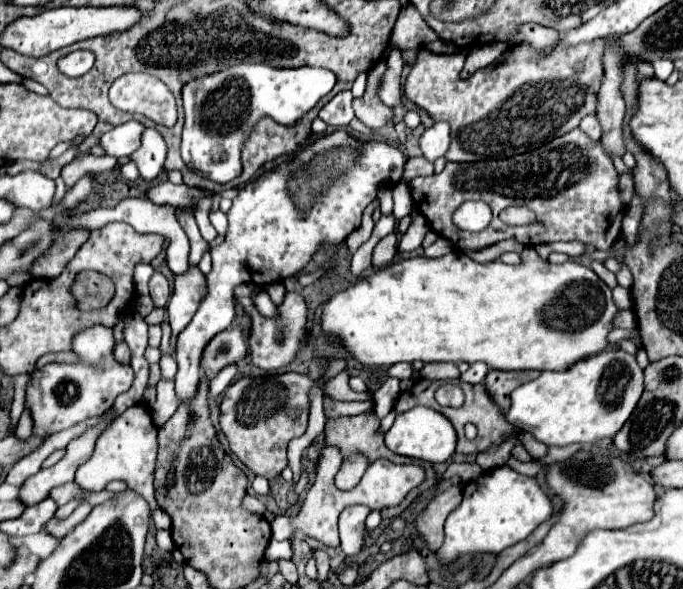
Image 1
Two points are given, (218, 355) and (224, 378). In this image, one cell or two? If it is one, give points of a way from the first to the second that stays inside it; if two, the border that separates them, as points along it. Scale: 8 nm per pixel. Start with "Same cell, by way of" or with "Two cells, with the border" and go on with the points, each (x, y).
Two cells, with the border (209, 380), (213, 379), (213, 377), (215, 377), (215, 375), (221, 369), (223, 369), (223, 367), (226, 367), (231, 363), (238, 363)

